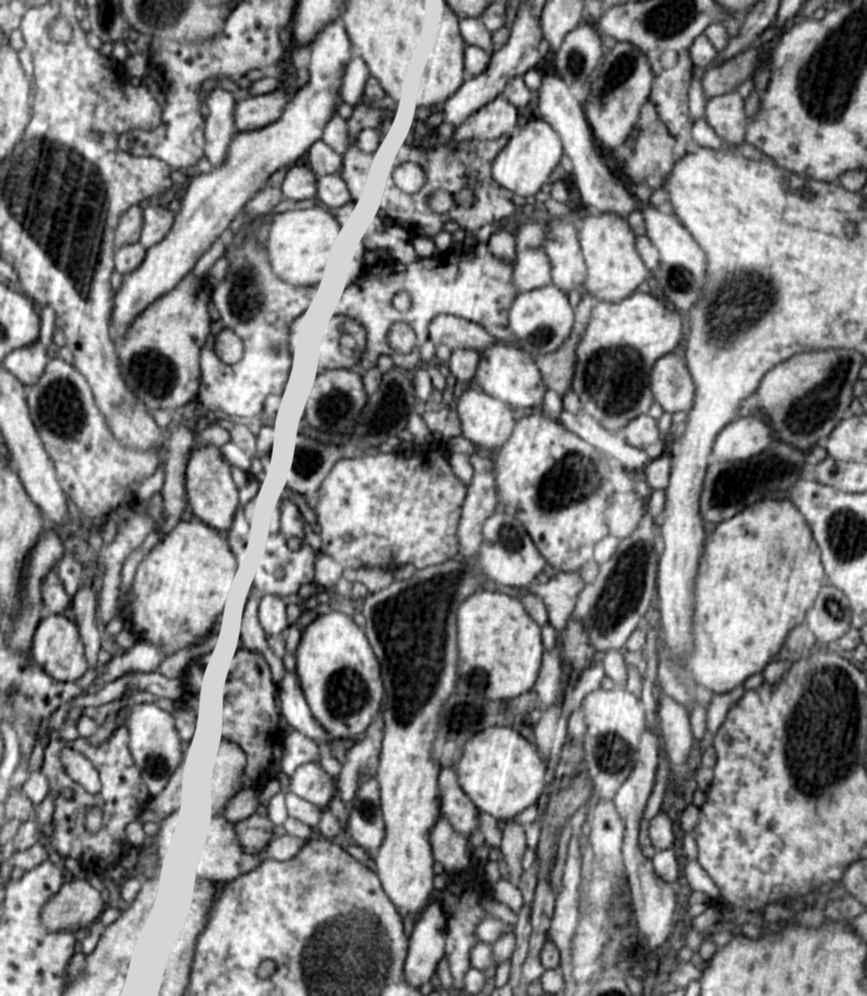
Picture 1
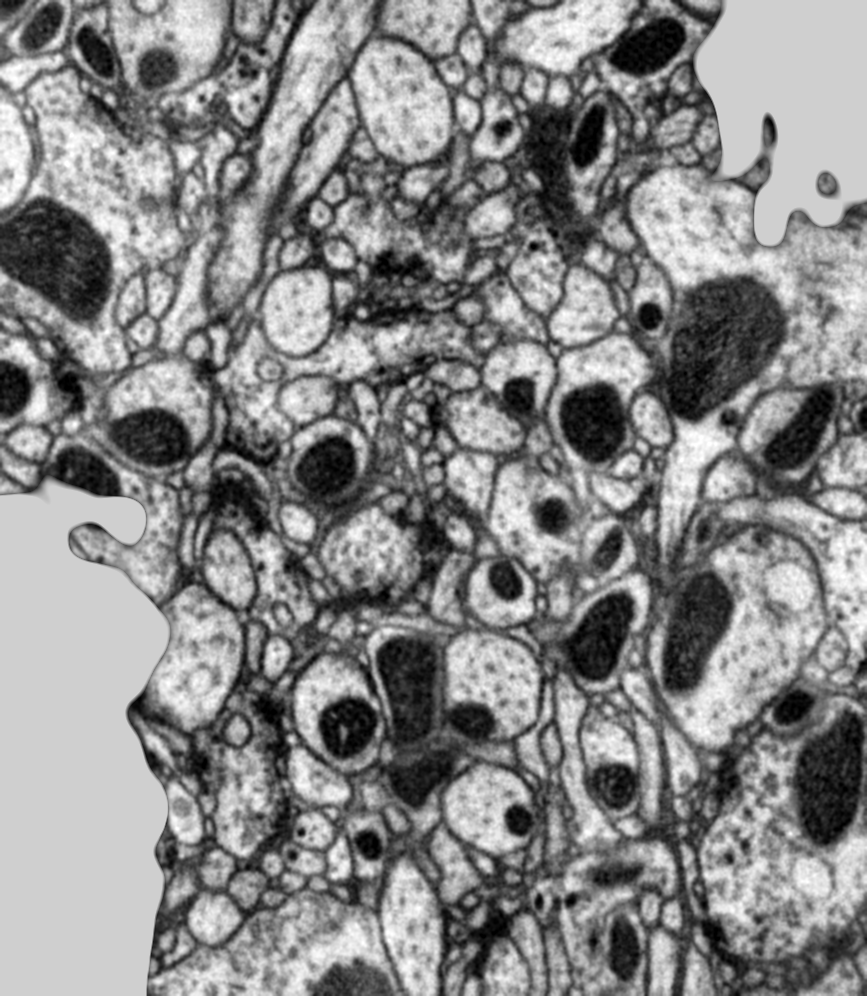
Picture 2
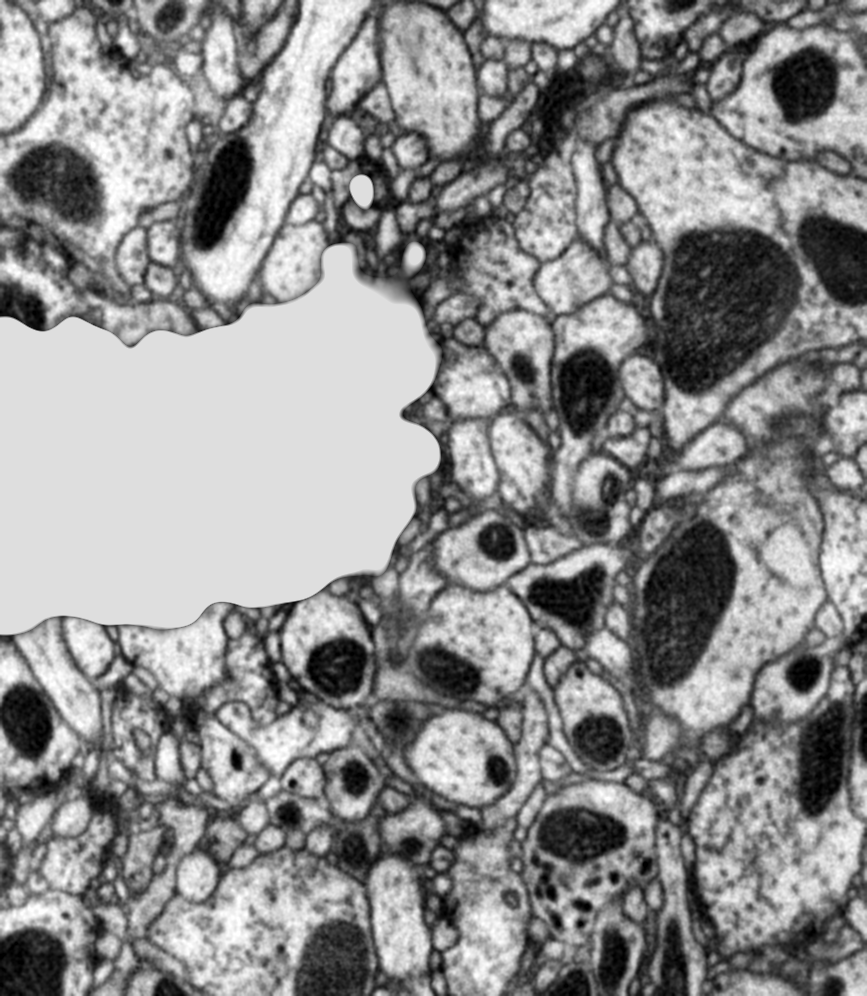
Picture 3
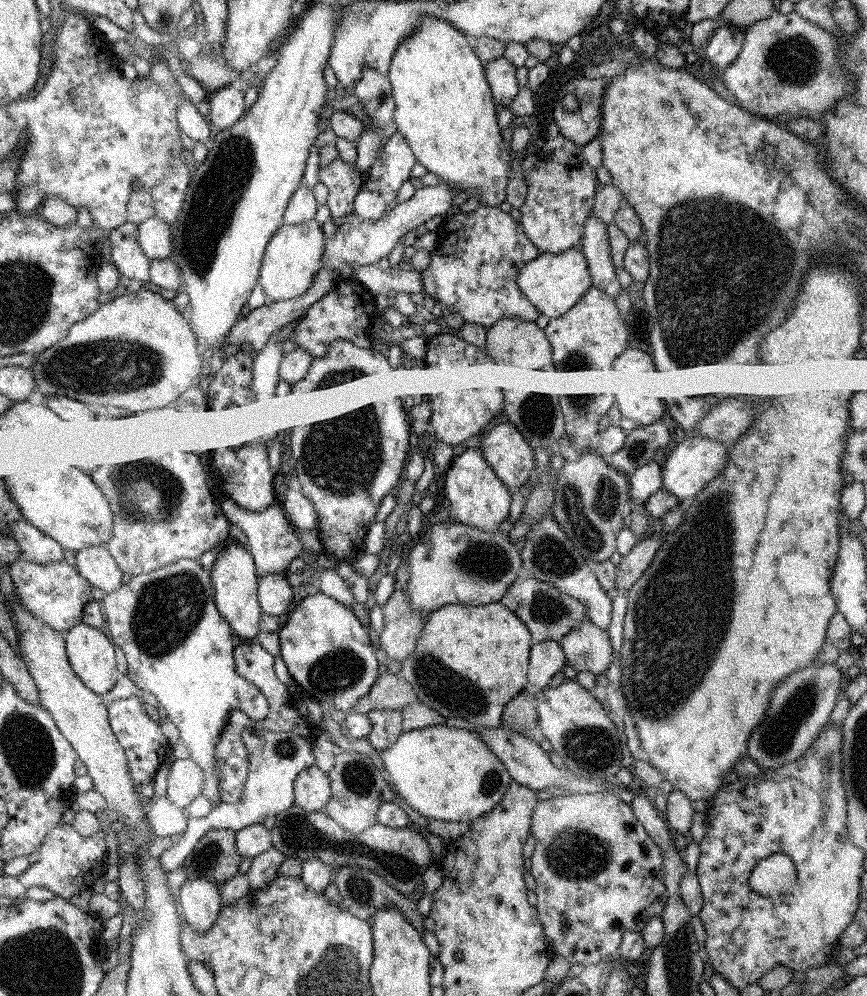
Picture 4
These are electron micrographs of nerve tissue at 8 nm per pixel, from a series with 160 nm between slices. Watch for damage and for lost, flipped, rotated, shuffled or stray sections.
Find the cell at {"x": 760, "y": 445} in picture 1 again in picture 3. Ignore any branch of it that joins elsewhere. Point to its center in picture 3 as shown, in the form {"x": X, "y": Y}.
{"x": 722, "y": 445}

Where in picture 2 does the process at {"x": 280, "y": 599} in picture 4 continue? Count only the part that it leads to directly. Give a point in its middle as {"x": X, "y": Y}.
{"x": 277, "y": 654}

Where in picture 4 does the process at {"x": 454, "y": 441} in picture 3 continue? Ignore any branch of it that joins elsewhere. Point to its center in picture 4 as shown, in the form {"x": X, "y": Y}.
{"x": 477, "y": 496}

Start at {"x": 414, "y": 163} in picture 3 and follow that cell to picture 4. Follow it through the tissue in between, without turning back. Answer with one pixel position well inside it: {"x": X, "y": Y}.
{"x": 399, "y": 159}

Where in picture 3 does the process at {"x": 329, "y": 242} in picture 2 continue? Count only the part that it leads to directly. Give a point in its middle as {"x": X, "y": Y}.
{"x": 363, "y": 216}

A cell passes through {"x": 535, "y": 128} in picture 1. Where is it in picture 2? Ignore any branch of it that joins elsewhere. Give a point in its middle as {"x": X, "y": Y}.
{"x": 496, "y": 214}

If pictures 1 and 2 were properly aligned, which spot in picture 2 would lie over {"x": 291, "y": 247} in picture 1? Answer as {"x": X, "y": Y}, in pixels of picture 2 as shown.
{"x": 294, "y": 302}

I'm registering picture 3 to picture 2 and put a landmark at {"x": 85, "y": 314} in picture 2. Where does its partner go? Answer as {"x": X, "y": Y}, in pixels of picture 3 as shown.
{"x": 91, "y": 254}

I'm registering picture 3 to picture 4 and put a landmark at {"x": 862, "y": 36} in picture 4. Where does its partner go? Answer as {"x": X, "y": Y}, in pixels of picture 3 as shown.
{"x": 864, "y": 57}

